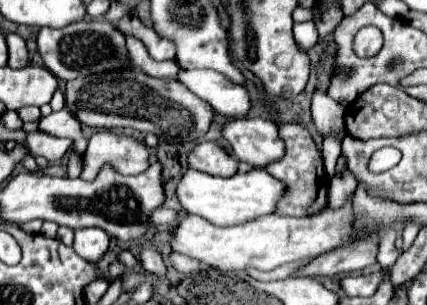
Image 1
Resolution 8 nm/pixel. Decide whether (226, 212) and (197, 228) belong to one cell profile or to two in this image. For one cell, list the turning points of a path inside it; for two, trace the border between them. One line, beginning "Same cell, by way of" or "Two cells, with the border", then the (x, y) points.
Two cells, with the border (183, 213), (202, 217), (209, 221), (209, 223), (218, 226), (238, 225), (257, 217), (273, 214)

